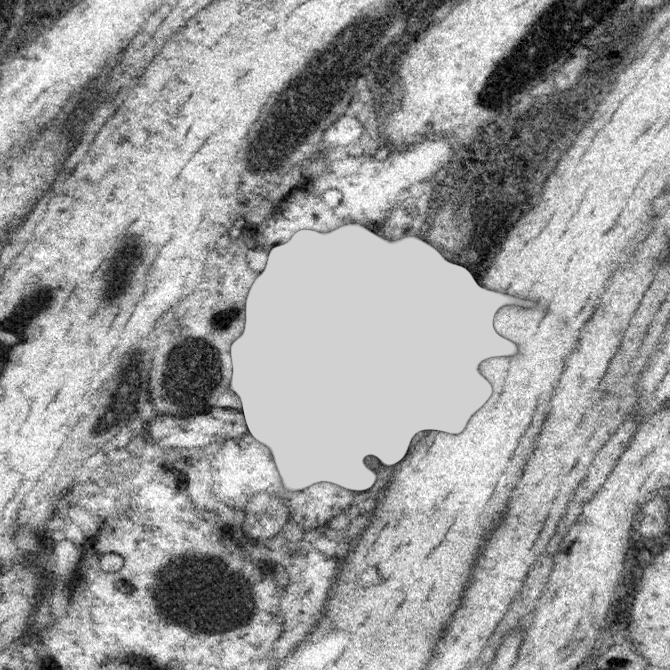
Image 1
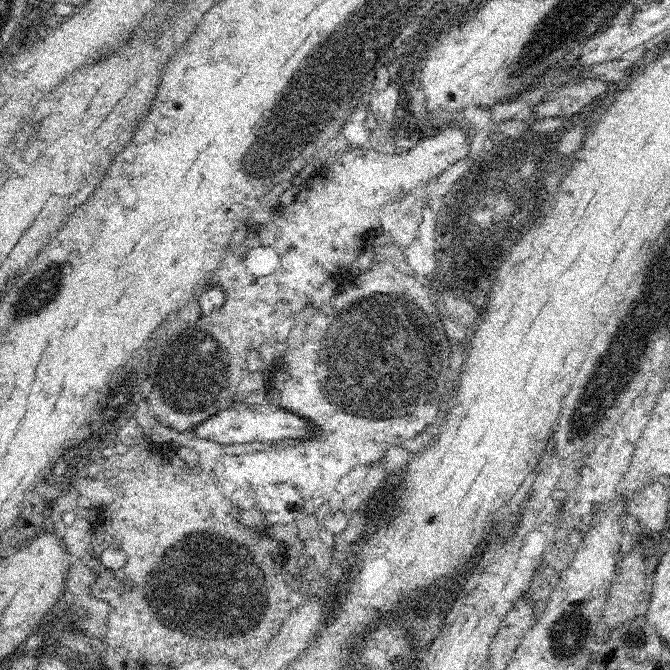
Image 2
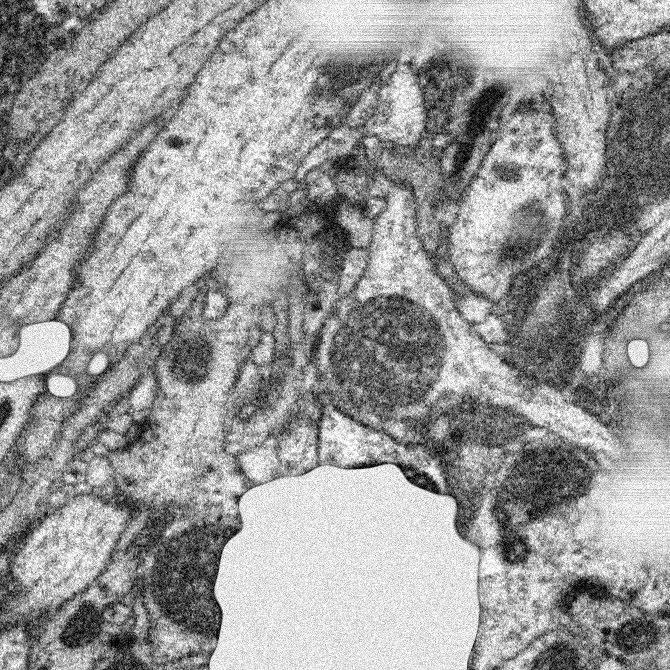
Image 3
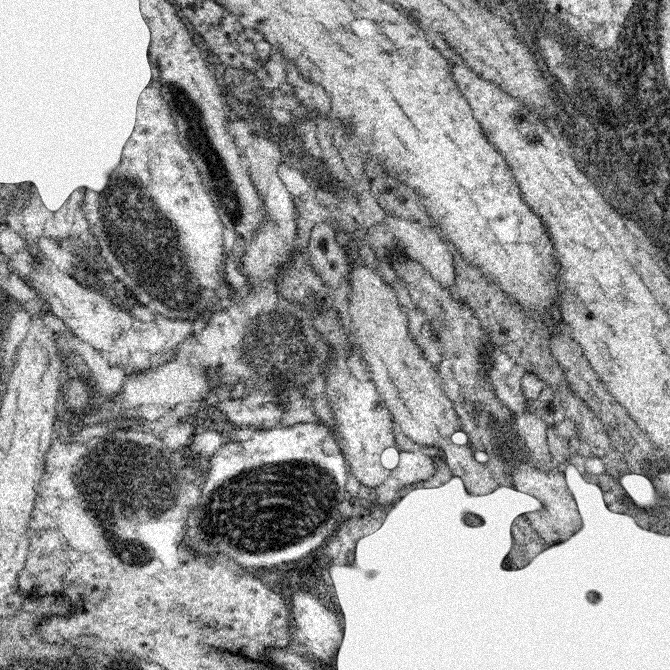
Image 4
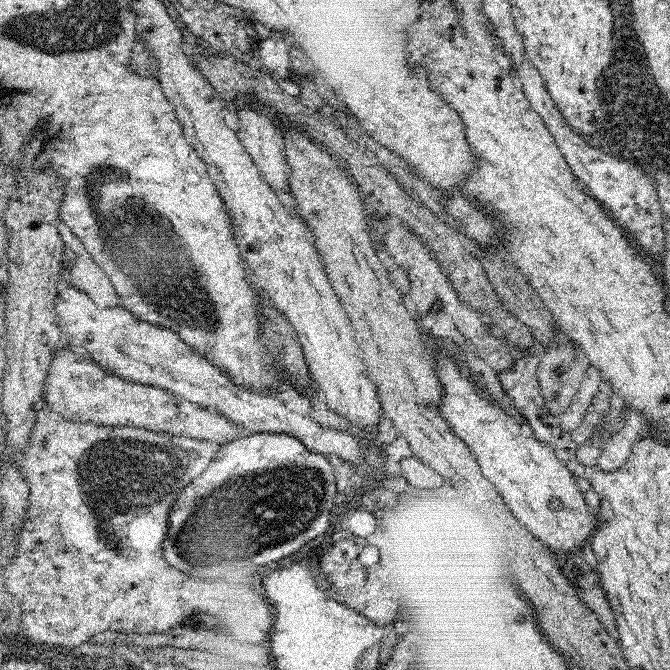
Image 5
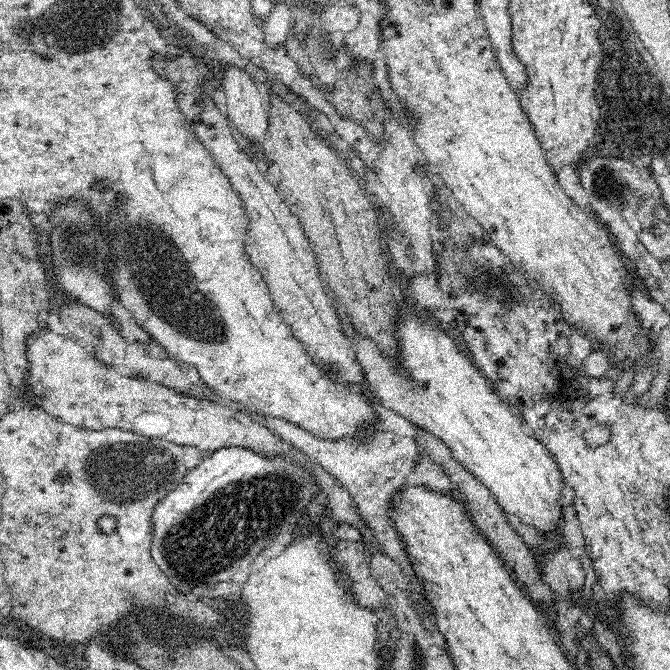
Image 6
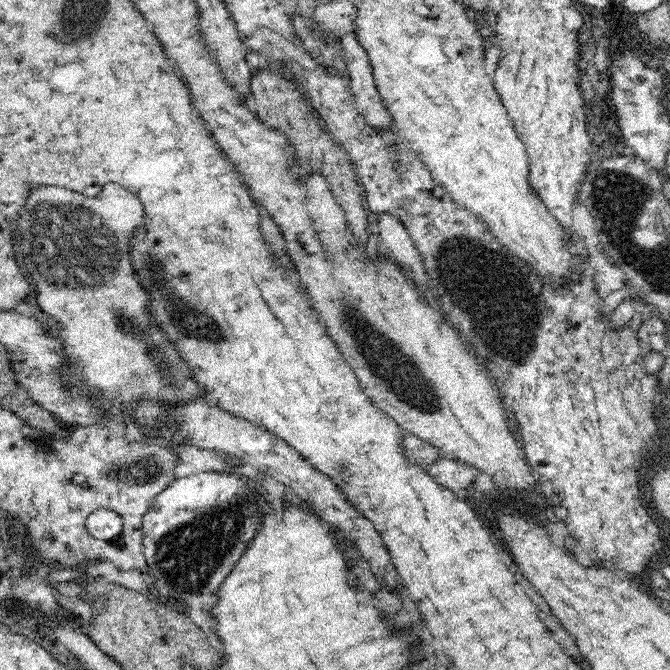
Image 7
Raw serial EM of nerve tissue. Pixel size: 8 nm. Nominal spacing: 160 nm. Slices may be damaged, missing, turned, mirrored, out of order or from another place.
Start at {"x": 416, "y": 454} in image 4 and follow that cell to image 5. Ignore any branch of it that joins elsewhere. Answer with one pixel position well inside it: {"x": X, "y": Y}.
{"x": 420, "y": 477}

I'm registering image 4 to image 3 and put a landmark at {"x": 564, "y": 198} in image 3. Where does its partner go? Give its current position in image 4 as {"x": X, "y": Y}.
{"x": 105, "y": 198}

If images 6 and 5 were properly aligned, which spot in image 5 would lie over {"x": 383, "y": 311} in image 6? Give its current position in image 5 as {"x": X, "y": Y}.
{"x": 383, "y": 311}

